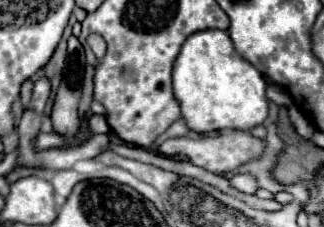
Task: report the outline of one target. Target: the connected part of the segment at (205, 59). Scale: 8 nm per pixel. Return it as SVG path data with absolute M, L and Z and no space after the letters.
M199 30L191 34L173 66L173 92L175 98L181 104L183 120L193 132L211 132L211 130L249 130L257 124L263 124L269 114L269 100L265 96L267 82L261 76L261 72L247 64L245 60L239 60L231 38L225 30Z

